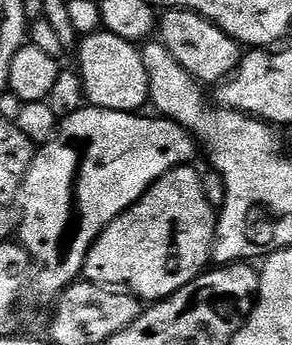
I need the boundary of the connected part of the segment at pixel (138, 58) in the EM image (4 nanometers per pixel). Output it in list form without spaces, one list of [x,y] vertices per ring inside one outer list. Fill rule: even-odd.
[[[106,32],[88,34],[78,43],[77,73],[83,81],[83,97],[90,105],[110,110],[139,112],[148,105],[151,96],[149,72],[145,72],[143,51],[136,43],[121,40]]]

